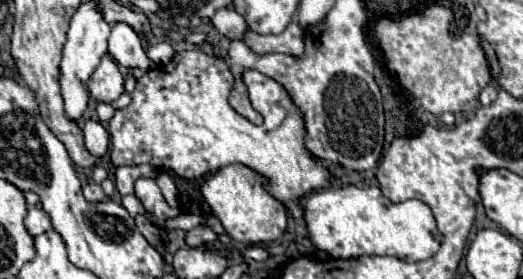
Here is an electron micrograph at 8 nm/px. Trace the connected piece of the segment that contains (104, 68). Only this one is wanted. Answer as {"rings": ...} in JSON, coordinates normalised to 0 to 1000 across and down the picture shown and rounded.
{"rings":[[[208,190],[193,204],[193,226],[178,254],[163,312],[170,355],[182,369],[216,369],[228,355],[228,341],[235,333],[235,269],[228,262],[228,233]]]}

